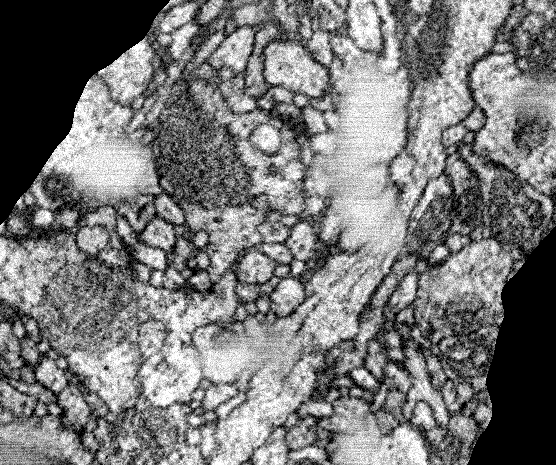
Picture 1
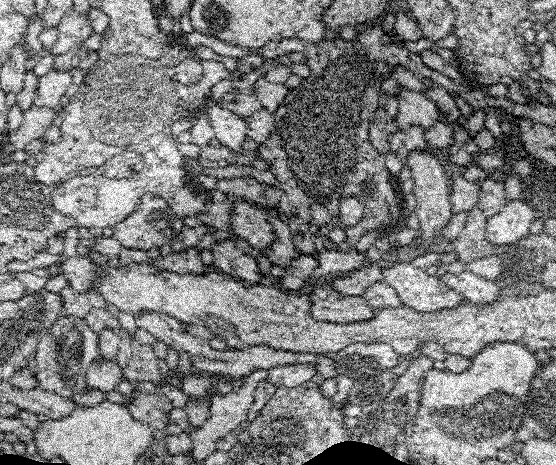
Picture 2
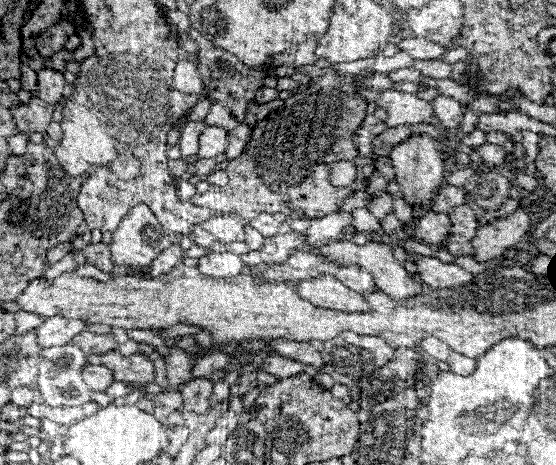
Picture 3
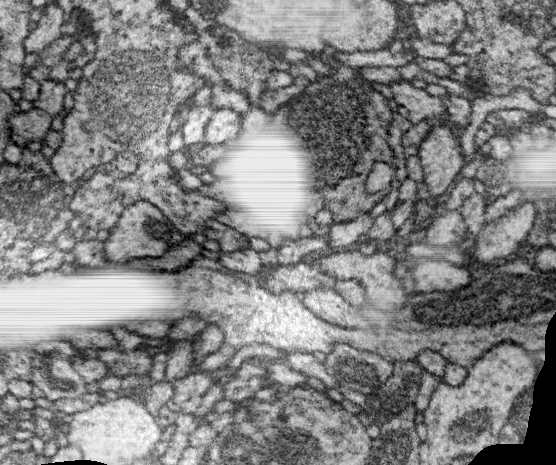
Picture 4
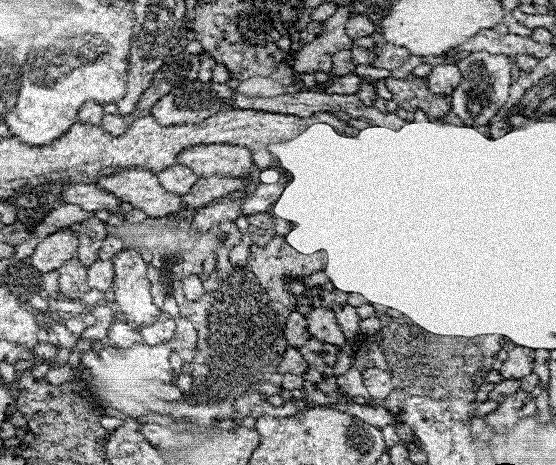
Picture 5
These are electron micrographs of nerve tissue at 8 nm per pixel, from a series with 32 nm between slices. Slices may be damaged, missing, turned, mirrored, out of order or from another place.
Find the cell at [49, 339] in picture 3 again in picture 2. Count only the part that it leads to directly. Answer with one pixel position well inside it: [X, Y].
[75, 304]

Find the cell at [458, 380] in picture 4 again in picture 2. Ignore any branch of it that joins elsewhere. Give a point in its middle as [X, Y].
[456, 363]

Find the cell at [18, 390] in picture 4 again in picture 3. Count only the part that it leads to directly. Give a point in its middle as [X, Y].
[22, 396]

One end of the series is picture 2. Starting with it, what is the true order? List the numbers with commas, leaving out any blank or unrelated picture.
2, 5, 1, 3, 4

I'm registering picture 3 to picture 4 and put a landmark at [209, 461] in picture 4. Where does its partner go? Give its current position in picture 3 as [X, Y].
[221, 461]

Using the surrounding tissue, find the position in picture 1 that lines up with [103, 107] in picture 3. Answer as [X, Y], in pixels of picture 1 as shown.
[88, 337]

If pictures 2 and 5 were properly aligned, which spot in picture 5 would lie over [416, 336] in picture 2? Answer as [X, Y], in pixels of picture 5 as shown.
[134, 139]

